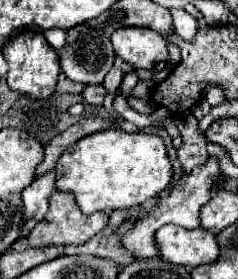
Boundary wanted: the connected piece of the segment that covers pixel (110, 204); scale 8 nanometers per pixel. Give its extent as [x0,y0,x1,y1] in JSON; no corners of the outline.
[56,129,172,215]

